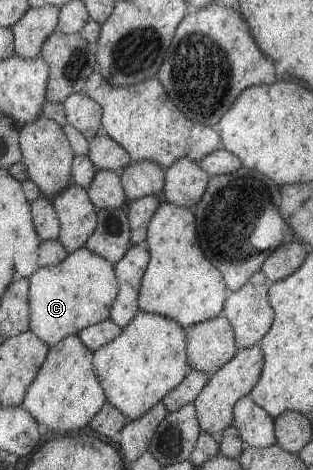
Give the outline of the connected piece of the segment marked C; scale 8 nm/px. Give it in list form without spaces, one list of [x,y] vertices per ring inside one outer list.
[[[84,247],[67,254],[57,265],[37,269],[27,278],[29,331],[48,347],[65,336],[76,335],[87,326],[106,320],[119,289],[112,263]]]

